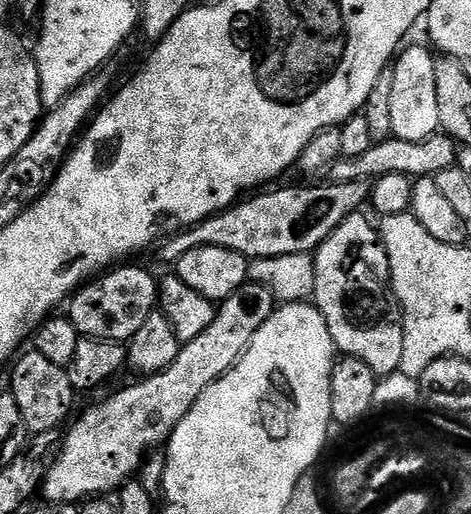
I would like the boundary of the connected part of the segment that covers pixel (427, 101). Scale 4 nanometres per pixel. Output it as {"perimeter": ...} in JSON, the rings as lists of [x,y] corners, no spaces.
{"perimeter":[[[426,44],[424,45],[411,45],[408,49],[406,46],[396,56],[389,69],[393,75],[393,92],[390,101],[393,122],[391,132],[396,137],[410,141],[424,141],[440,132],[435,66],[437,57]]]}

